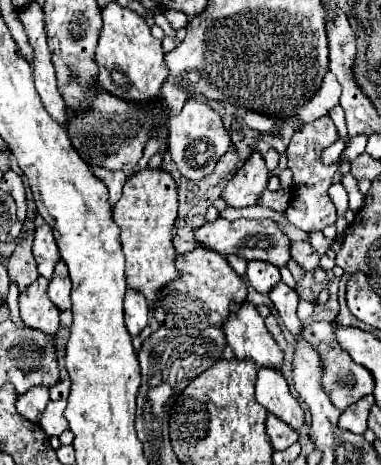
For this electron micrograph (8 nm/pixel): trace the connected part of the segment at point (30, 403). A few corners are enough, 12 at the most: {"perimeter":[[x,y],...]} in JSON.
{"perimeter":[[38,385],[20,395],[16,407],[28,421],[38,421],[50,401]]}

